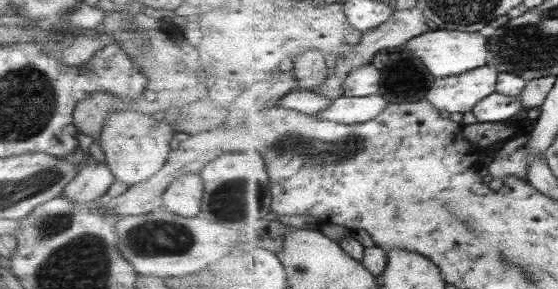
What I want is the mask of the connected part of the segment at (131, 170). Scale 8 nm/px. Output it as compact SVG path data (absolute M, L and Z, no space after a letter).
M120 110L108 114L99 134L99 146L104 154L104 166L112 174L114 181L126 186L148 180L164 165L170 152L168 142L172 140L171 126L163 119L141 115L132 110Z

